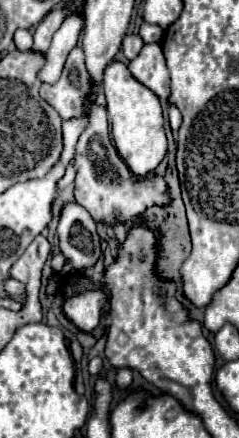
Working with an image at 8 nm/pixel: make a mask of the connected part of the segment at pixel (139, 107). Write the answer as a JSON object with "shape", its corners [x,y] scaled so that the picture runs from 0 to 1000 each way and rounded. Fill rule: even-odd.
{"shape":[[[464,144],[439,158],[431,208],[448,221],[448,258],[464,276],[464,304],[481,322],[481,340],[506,363],[531,372],[556,400],[607,404],[657,386],[699,349],[699,313],[682,290],[682,258],[665,221],[590,194],[515,144]]]}

